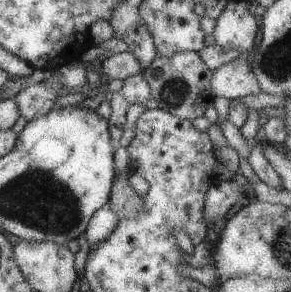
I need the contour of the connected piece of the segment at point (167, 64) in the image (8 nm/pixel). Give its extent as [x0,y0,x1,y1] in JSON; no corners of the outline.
[142,52,215,123]

